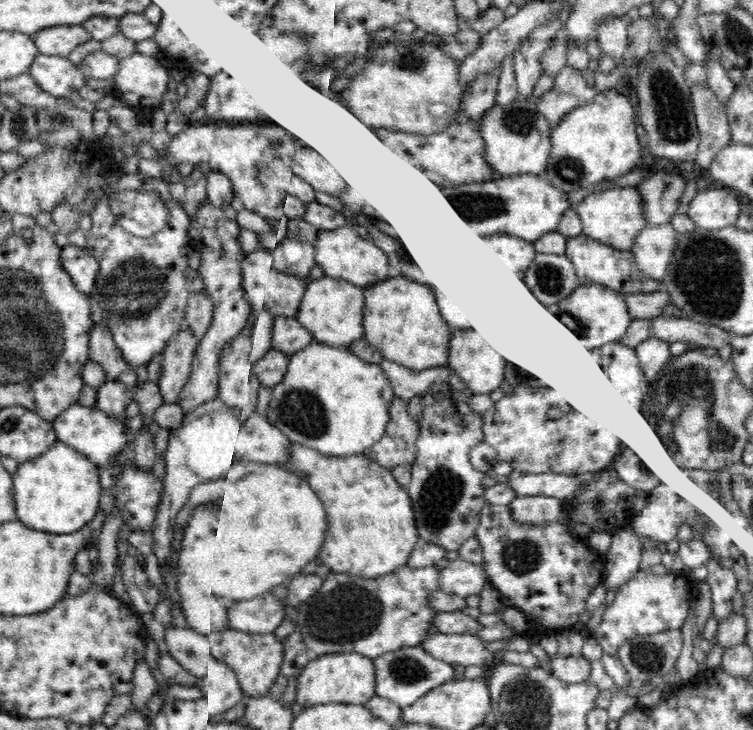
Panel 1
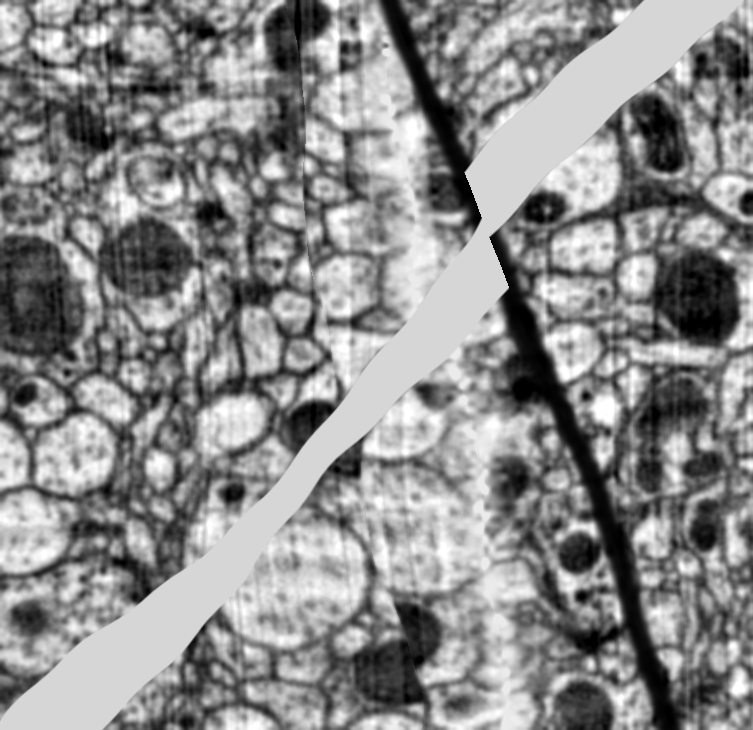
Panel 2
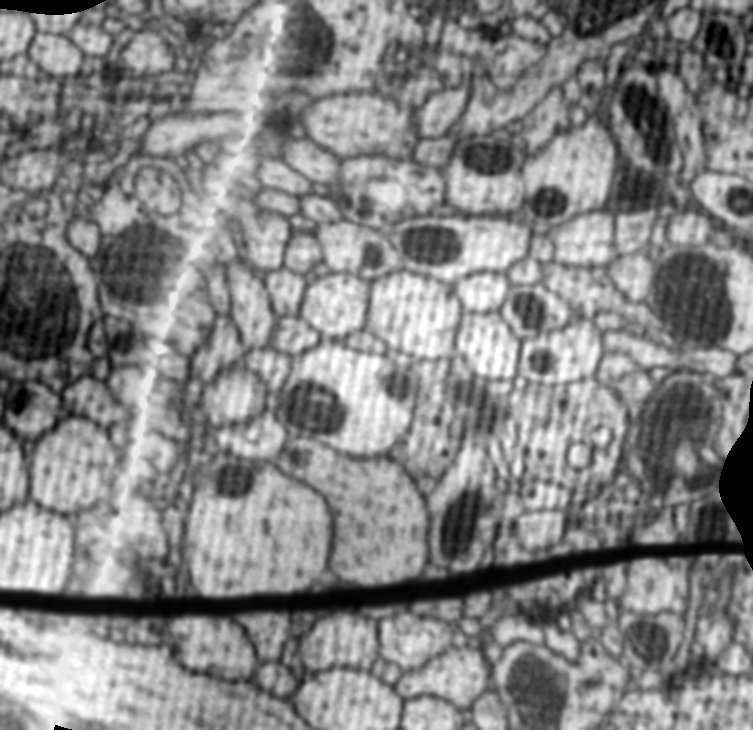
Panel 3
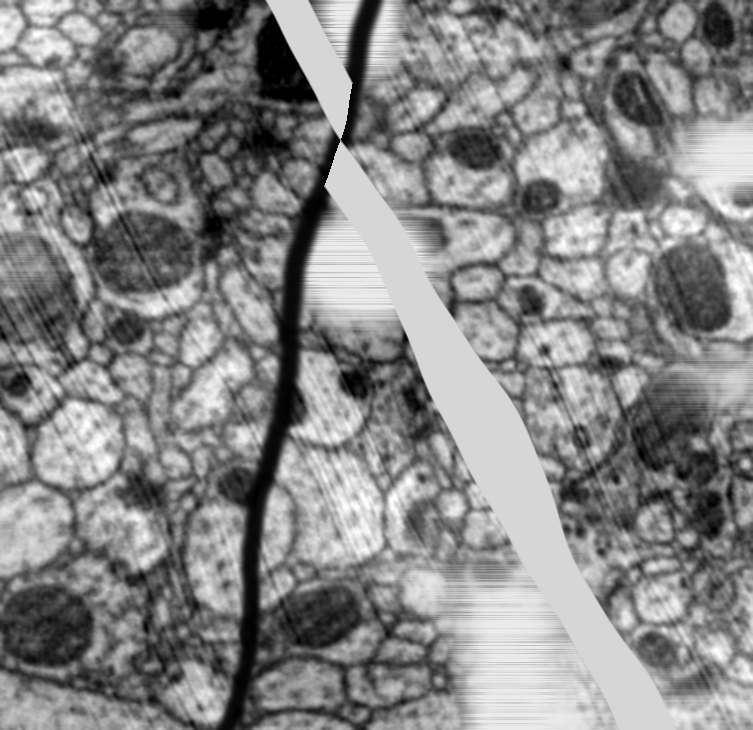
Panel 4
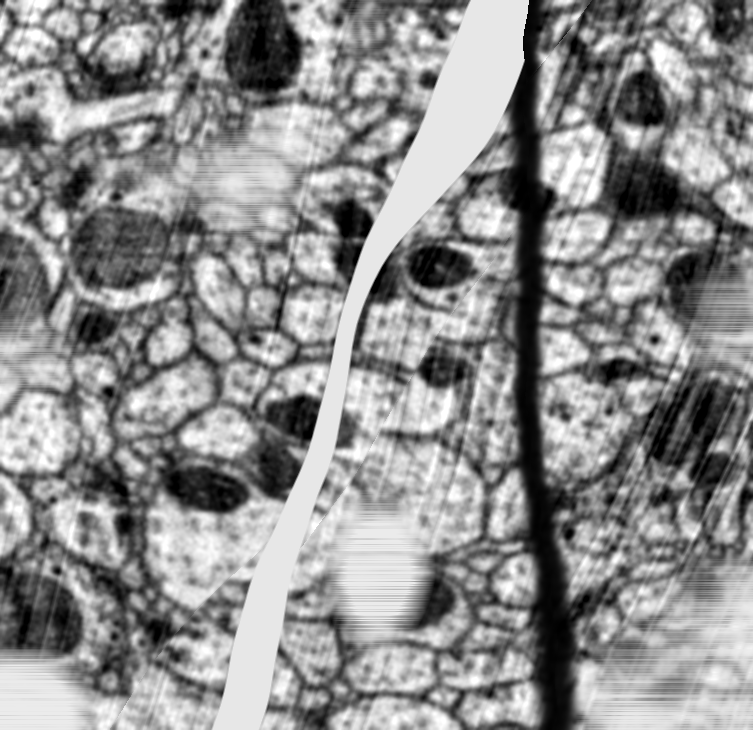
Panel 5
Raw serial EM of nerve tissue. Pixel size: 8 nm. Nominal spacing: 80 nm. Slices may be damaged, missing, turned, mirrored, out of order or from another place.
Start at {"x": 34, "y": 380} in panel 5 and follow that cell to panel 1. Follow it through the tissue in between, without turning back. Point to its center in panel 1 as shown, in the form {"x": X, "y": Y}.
{"x": 101, "y": 437}

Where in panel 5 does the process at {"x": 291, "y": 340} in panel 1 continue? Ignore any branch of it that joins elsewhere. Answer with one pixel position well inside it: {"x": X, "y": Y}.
{"x": 271, "y": 347}

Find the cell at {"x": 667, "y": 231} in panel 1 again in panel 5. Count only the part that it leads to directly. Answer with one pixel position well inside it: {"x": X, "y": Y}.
{"x": 633, "y": 280}

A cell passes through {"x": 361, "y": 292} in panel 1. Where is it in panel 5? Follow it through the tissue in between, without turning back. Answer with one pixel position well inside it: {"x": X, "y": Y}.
{"x": 316, "y": 314}

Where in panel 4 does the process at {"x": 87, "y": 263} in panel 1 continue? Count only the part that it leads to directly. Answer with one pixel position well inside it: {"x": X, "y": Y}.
{"x": 75, "y": 221}

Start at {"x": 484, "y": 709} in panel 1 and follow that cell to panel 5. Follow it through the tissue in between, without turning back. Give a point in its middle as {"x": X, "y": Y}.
{"x": 532, "y": 703}

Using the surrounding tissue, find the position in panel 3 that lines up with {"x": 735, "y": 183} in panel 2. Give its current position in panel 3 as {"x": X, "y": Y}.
{"x": 728, "y": 182}

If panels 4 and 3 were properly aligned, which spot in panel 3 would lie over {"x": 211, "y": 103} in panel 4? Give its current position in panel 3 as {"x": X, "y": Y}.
{"x": 204, "y": 108}

